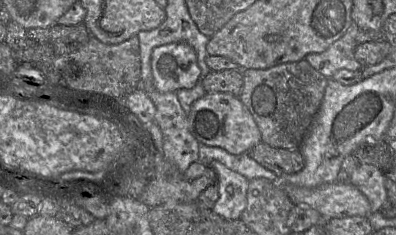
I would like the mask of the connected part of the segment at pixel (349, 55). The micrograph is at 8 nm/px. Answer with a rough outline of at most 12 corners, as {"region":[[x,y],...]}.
{"region":[[359,27],[305,60],[327,79],[340,69],[362,71],[355,58]]}

